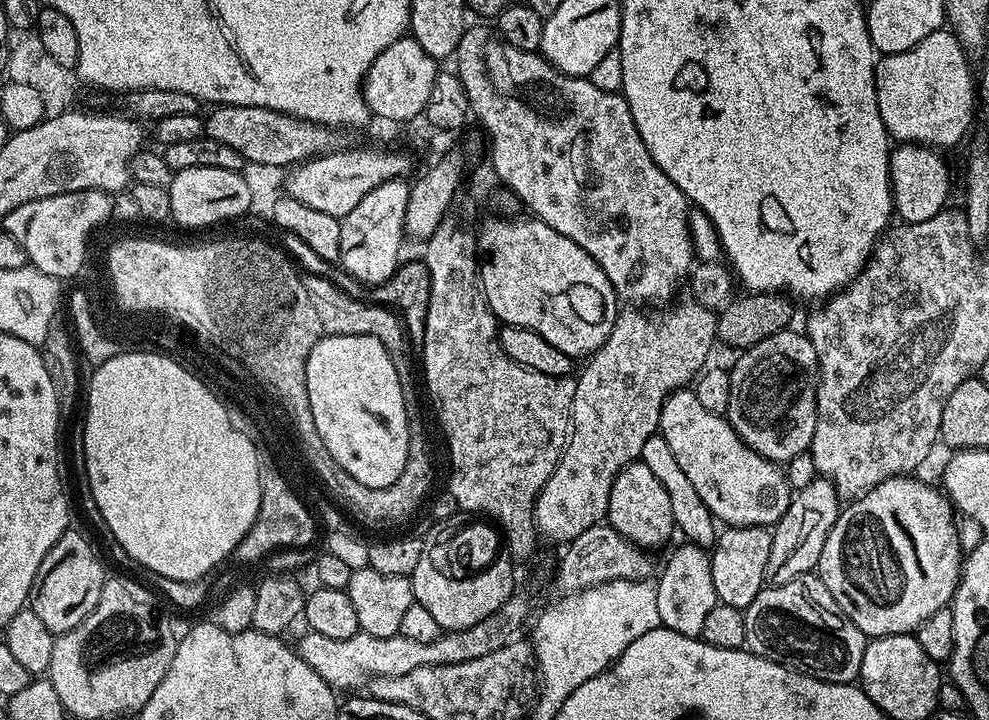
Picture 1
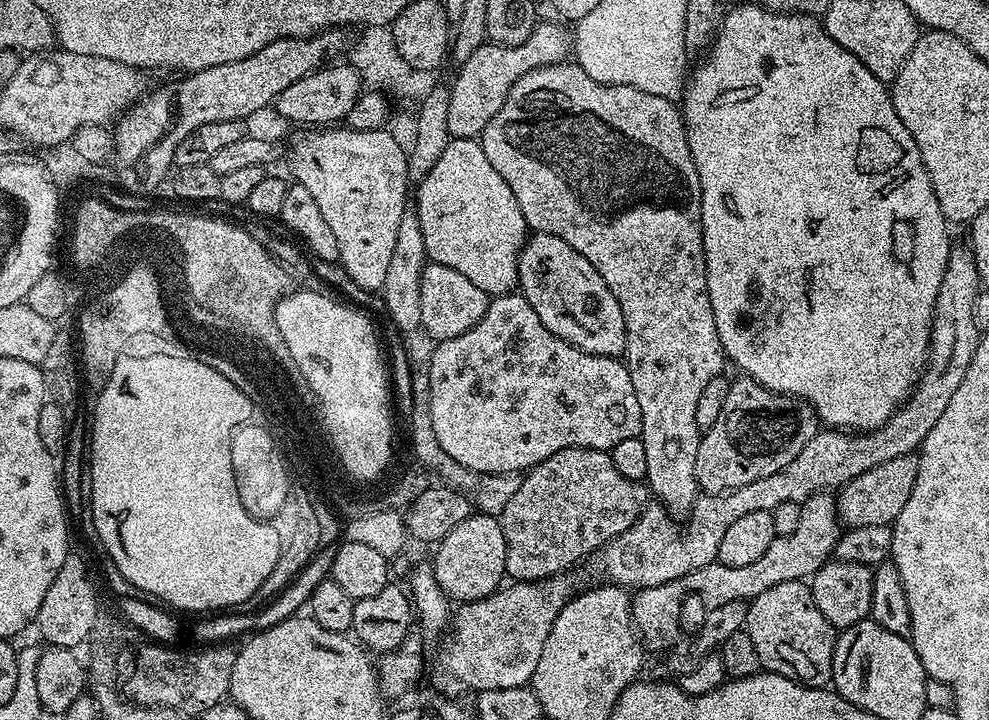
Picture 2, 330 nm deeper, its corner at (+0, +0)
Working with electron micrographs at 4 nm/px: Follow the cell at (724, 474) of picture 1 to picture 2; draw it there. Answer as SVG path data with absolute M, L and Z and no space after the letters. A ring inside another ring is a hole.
M532 232L516 259L516 279L519 291L534 306L534 314L542 318L546 330L586 354L623 357L626 322L622 306L610 294L610 286L602 282L602 274L574 246L562 242L562 238L554 238L554 234Z

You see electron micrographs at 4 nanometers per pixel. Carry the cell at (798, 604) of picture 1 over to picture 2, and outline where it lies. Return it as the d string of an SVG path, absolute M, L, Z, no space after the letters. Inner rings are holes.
M805 581L778 582L778 586L762 590L748 604L746 631L767 671L782 674L807 688L823 688L831 681L838 632L822 618L822 610L814 606L811 587Z

